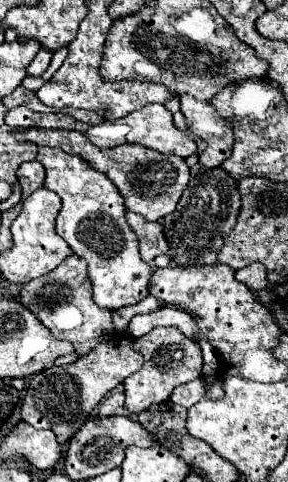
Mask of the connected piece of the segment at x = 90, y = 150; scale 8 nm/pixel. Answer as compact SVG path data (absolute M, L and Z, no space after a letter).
M23 129L21 141L35 143L39 147L57 147L69 155L79 155L87 163L91 163L97 171L105 173L113 185L125 197L125 205L129 211L143 215L147 221L159 221L165 215L173 213L177 201L181 199L187 183L189 183L189 167L185 159L177 155L161 155L141 145L119 145L111 149L95 147L85 135L79 131L65 131L65 129Z

